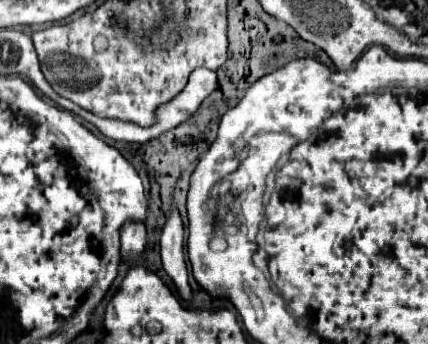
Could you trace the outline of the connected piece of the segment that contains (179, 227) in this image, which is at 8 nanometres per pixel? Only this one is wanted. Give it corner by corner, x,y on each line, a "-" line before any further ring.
173,207
161,235
161,263
165,273
171,277
173,285
179,291
179,297
183,301
191,301
191,289
187,283
187,267
185,267
185,255
183,255
183,221
179,217
179,211

